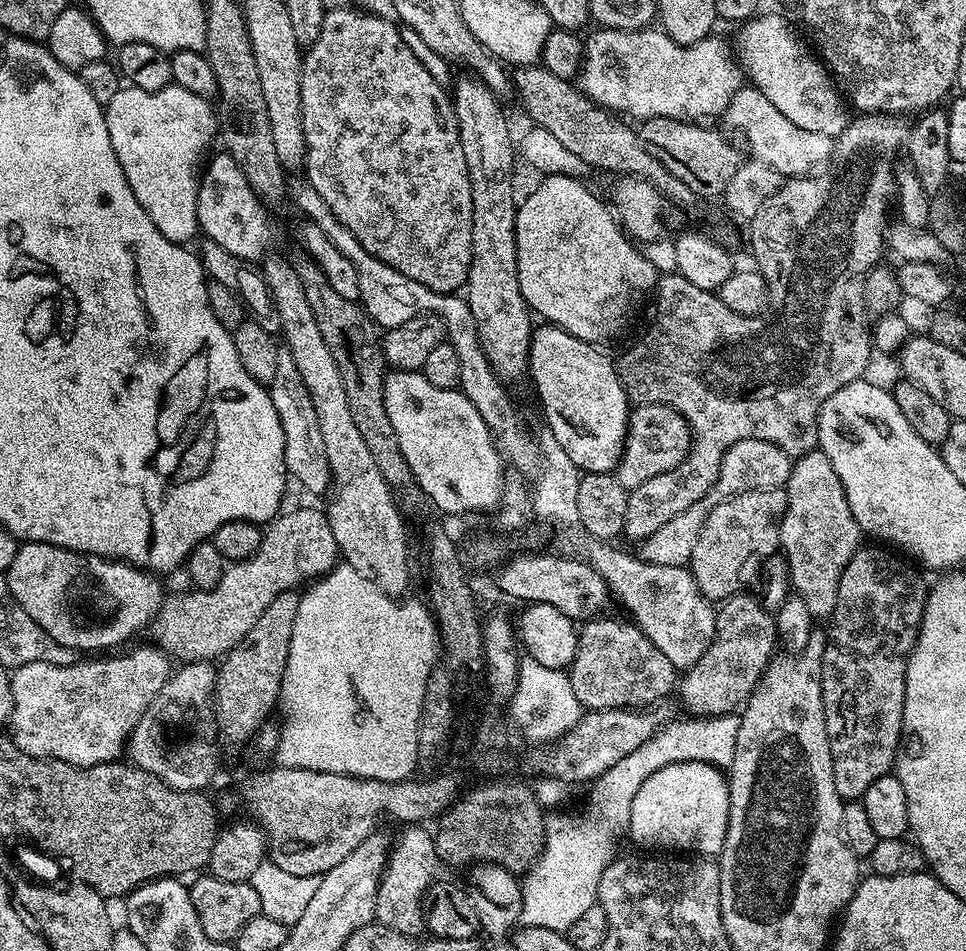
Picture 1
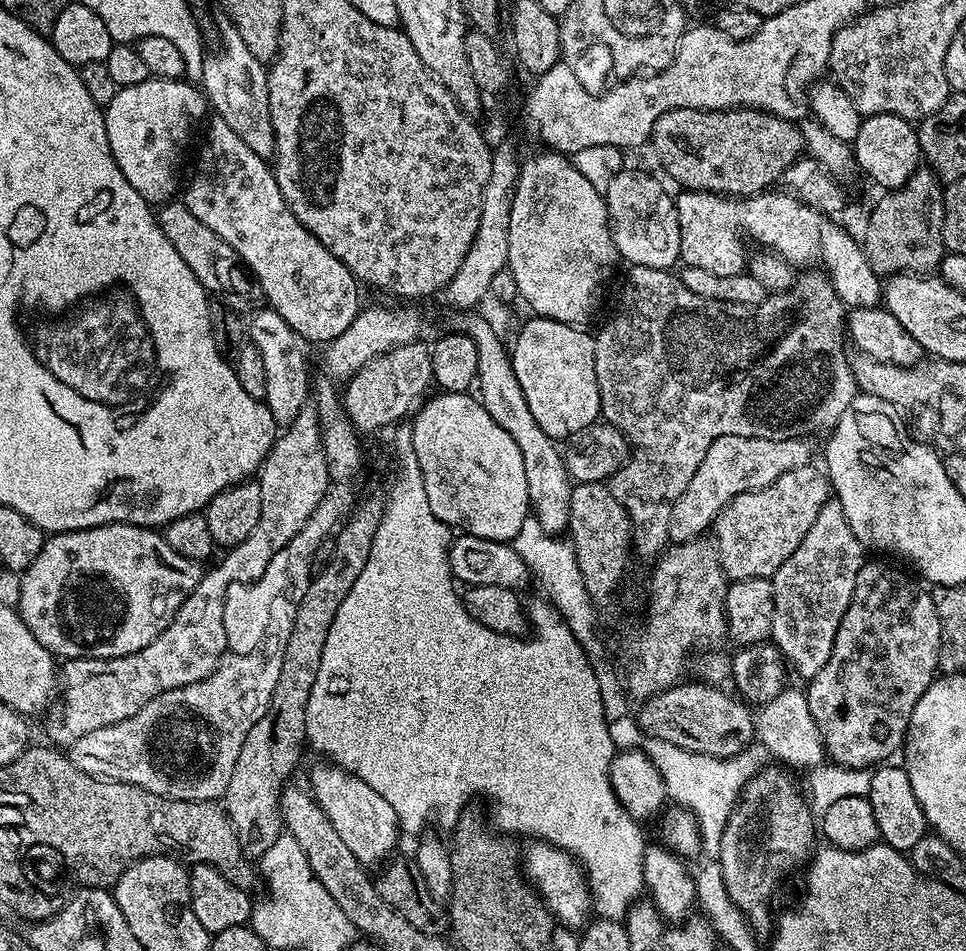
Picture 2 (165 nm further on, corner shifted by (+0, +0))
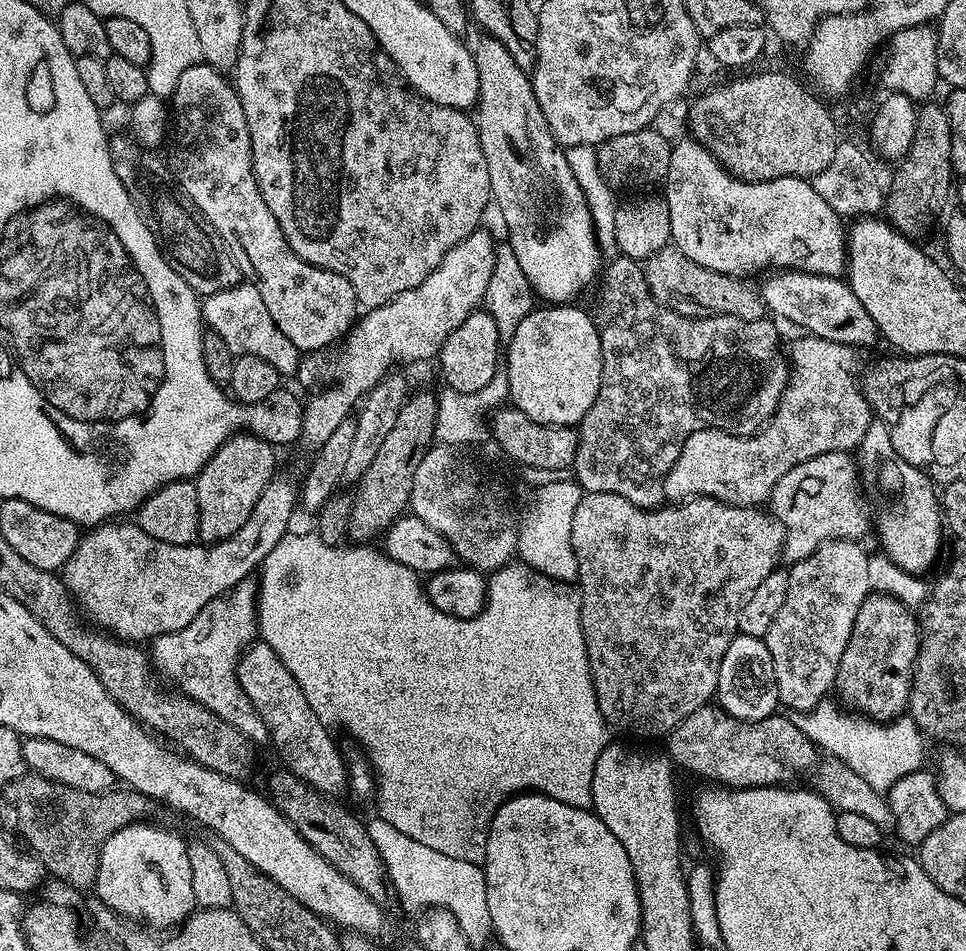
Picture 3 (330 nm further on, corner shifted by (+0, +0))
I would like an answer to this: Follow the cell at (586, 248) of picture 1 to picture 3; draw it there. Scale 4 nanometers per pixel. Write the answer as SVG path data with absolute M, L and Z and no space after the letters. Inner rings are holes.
M487 34L474 44L474 55L480 79L480 99L474 123L480 130L482 154L486 154L486 170L490 170L490 190L494 208L500 211L508 227L506 243L514 250L522 271L529 280L533 293L541 301L559 306L575 301L575 296L597 279L602 268L602 249L596 240L596 228L588 209L583 190L578 184L570 165L566 162L565 149L557 144L548 129L546 118L534 98L531 75L510 58L510 50Z

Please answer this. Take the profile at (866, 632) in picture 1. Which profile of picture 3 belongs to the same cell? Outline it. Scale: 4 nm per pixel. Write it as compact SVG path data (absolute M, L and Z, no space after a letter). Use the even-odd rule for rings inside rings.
M871 591L854 622L850 642L840 659L835 695L845 709L869 720L897 720L908 712L916 658L920 655L920 626L913 609L885 592Z

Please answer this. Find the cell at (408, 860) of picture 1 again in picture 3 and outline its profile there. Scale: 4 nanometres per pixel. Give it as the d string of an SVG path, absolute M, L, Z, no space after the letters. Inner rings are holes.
M257 639L245 648L236 665L236 677L254 710L258 710L258 718L268 731L271 747L276 747L285 769L293 772L300 781L308 784L321 794L345 791L350 780L350 772L346 760L336 753L336 744L332 741L333 733L329 725L310 710L310 702L306 702L306 694L302 694L302 686L294 682L294 674L282 666L282 662L270 650L265 640Z

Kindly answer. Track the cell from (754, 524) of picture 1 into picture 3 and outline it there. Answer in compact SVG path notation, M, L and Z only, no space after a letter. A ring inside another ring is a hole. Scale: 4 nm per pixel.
M847 452L810 458L783 476L770 497L770 511L784 527L783 559L804 560L829 540L863 541L868 532L868 508L860 488L857 461Z

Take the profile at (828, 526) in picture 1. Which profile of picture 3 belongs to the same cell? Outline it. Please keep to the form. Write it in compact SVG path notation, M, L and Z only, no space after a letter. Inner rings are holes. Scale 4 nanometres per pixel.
M829 540L821 544L818 550L814 550L814 554L795 561L787 569L790 582L788 597L786 602L782 602L782 610L778 610L778 618L774 618L763 640L770 650L770 658L774 658L780 704L792 712L811 712L823 700L829 699L830 693L835 689L840 659L850 642L854 622L858 618L858 612L862 610L862 602L866 602L868 593L873 591L868 561L870 552L864 546L854 540Z

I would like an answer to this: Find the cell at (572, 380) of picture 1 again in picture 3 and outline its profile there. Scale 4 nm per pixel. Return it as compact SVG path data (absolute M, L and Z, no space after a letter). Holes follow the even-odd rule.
M571 303L536 306L506 340L506 373L511 403L543 424L579 425L598 398L602 346L595 319Z

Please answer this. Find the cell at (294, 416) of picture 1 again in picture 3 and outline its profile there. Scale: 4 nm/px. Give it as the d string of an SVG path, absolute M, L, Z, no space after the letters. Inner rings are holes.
M241 282L230 290L218 290L214 294L203 297L200 314L205 325L211 331L216 332L218 338L222 338L222 342L226 342L226 346L230 346L233 357L254 354L254 358L262 358L266 362L270 362L270 366L274 366L274 370L278 370L280 377L295 377L302 359L301 350L298 346L294 346L294 342L290 342L290 338L286 338L286 334L282 334L282 330L278 330L274 318L270 318L270 310L266 310L266 302L262 302L262 294L258 294L258 290L251 282Z

